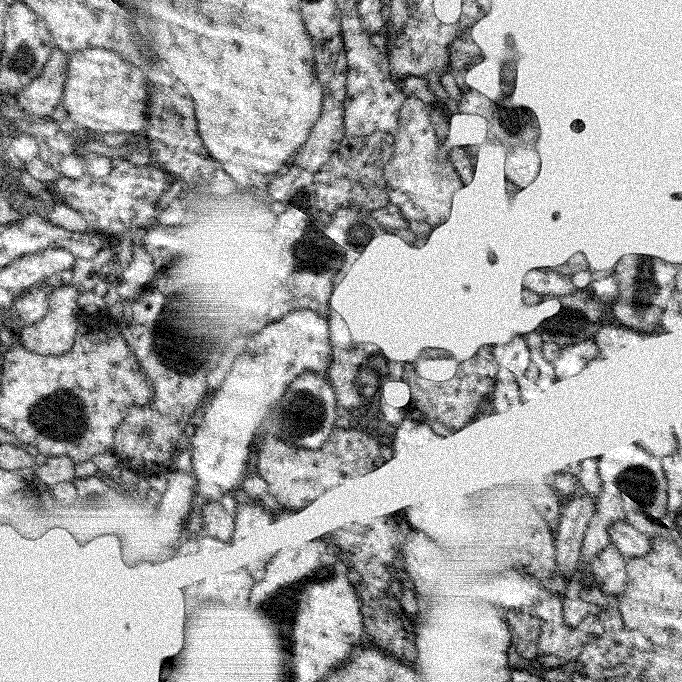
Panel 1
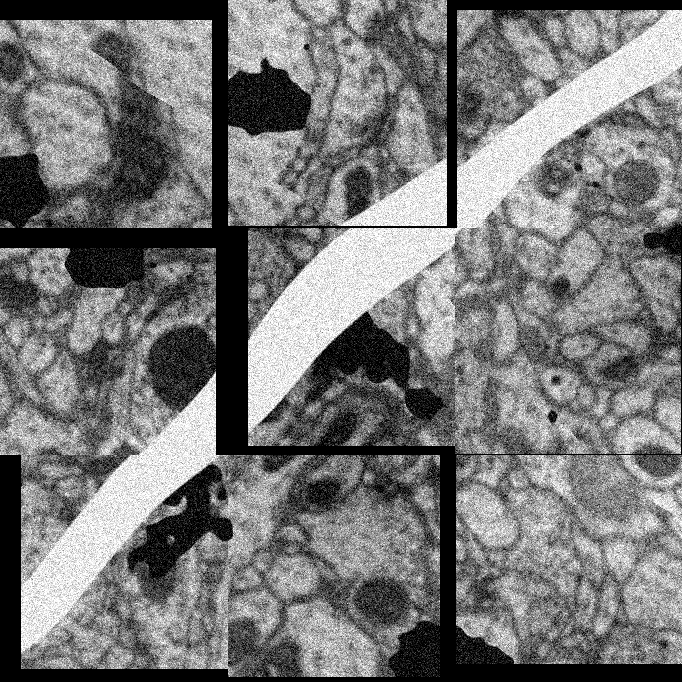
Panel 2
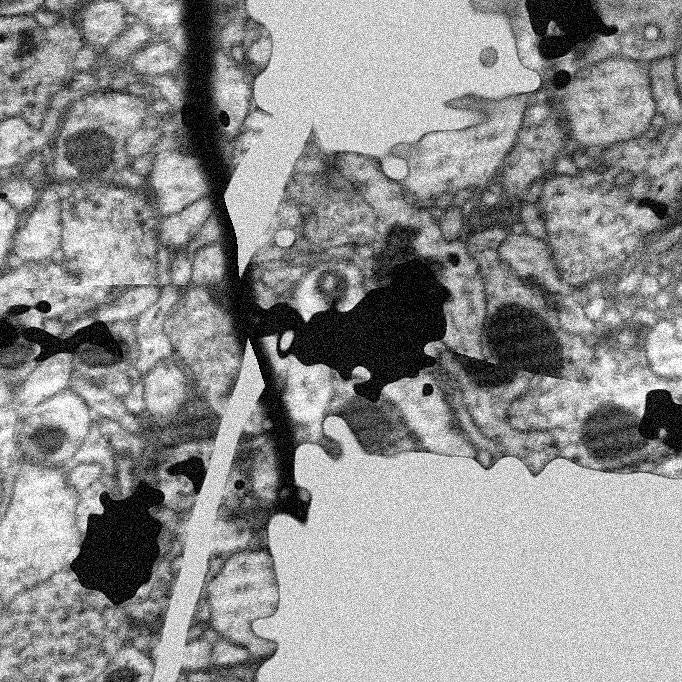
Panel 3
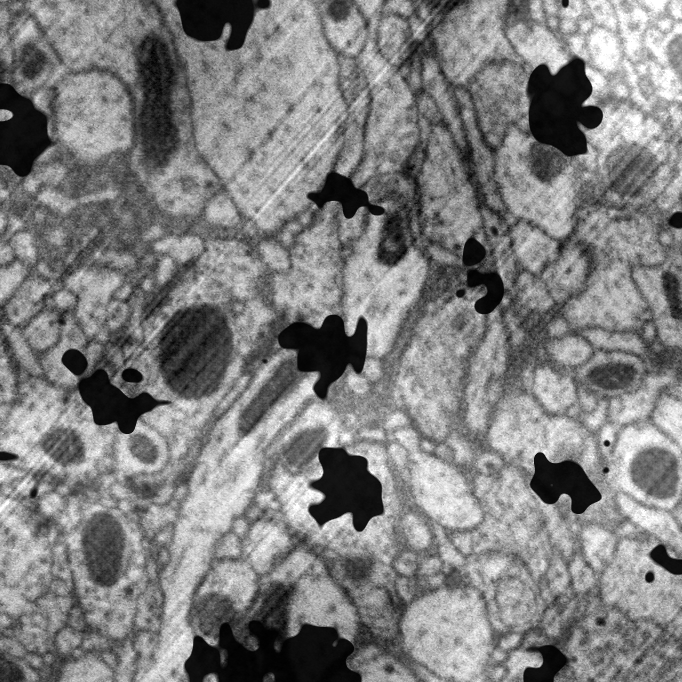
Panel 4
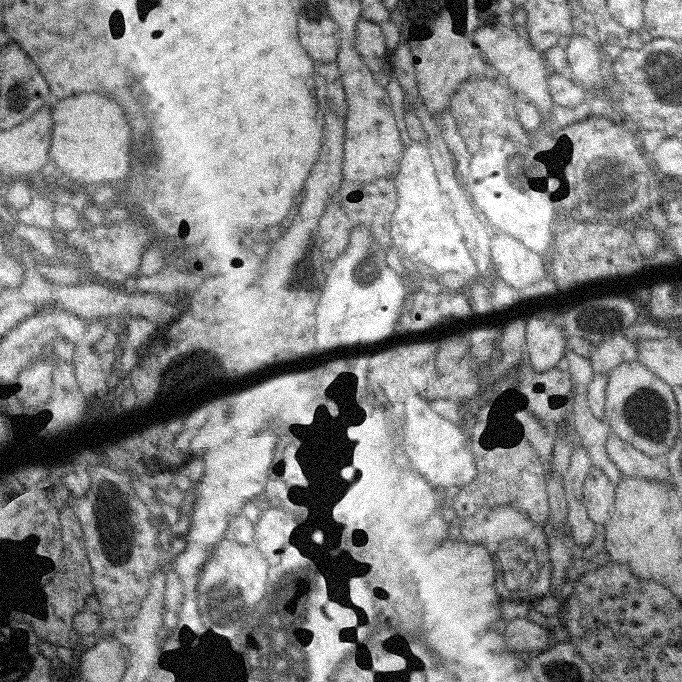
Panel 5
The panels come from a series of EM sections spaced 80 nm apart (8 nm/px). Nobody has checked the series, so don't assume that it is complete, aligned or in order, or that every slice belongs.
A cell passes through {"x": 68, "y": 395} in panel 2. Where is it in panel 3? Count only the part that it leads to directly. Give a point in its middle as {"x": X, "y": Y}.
{"x": 670, "y": 360}

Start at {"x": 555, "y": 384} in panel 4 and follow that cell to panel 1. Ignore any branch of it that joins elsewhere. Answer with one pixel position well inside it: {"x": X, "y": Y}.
{"x": 511, "y": 350}

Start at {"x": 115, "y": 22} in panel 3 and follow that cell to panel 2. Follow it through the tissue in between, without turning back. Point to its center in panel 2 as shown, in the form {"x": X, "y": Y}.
{"x": 582, "y": 29}

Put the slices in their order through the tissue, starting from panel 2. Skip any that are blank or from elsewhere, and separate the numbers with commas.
2, 4, 5, 1, 3

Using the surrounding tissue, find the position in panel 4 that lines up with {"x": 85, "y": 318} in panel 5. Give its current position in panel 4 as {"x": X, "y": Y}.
{"x": 88, "y": 272}

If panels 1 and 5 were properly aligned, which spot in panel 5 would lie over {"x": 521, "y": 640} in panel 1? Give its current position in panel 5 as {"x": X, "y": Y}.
{"x": 508, "y": 569}

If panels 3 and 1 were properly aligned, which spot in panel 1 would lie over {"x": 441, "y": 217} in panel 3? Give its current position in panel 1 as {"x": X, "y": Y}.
{"x": 267, "y": 199}

